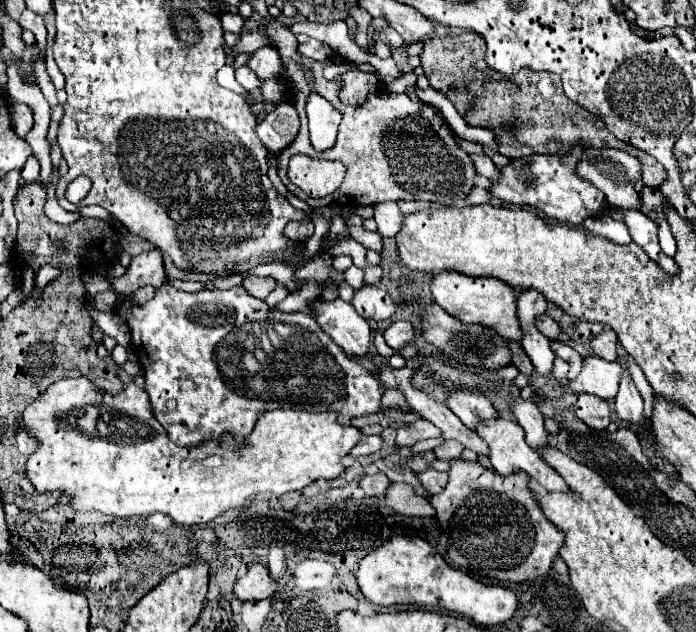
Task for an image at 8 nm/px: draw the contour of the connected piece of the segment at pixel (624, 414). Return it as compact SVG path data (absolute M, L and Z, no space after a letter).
M619 352L617 356L617 362L623 366L623 374L621 374L621 382L619 382L619 392L617 392L617 398L615 398L615 404L613 404L613 414L629 424L637 424L641 426L641 418L643 418L643 398L631 378L631 372L627 370L625 366L625 354Z

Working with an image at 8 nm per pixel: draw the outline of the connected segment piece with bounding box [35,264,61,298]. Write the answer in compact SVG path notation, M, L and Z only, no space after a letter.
M45 264L39 272L37 272L37 276L35 276L35 284L37 284L37 290L35 290L35 296L39 298L41 296L41 290L43 290L43 286L47 286L51 280L55 280L57 276L61 274L61 268L55 268L55 266L49 266L49 264Z

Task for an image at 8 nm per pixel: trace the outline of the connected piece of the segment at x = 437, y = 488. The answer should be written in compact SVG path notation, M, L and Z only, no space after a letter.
M423 470L423 472L417 472L415 474L421 482L421 486L425 488L427 494L437 494L445 488L445 480L447 480L447 474L445 472L435 472L435 470Z

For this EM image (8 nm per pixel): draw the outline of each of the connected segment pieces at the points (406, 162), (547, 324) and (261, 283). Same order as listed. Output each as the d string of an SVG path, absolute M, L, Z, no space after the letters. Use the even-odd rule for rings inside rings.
M271 22L265 28L259 28L259 32L265 32L273 40L277 52L281 54L285 62L285 68L287 68L285 78L289 86L295 90L291 94L295 98L295 108L301 118L299 136L287 150L279 154L279 176L289 192L293 192L297 198L301 198L309 206L325 204L323 198L313 200L287 178L289 158L293 154L307 154L319 160L339 160L347 168L343 184L331 196L335 202L341 202L341 200L355 202L351 206L373 206L385 200L429 200L429 202L439 202L439 204L465 202L467 194L473 188L475 166L469 154L465 154L455 144L453 132L439 120L439 116L429 106L413 102L407 94L393 94L385 90L373 92L373 96L369 96L367 104L363 106L345 106L337 100L337 88L339 88L337 82L327 80L323 76L323 68L331 64L329 60L317 62L317 60L297 54L299 42L295 40L293 32L279 22ZM305 72L313 74L313 82L307 82ZM311 92L327 98L329 104L343 114L343 120L339 124L337 142L333 144L333 148L325 152L317 152L309 140L305 104Z
M541 314L539 318L537 318L537 328L539 328L539 332L541 334L545 334L549 340L557 340L559 338L559 334L561 334L561 328L559 328L559 324L551 318L551 316L547 316L547 314Z
M247 276L243 280L245 288L249 294L265 300L269 296L269 292L275 288L275 280L273 278L257 278L257 276Z

